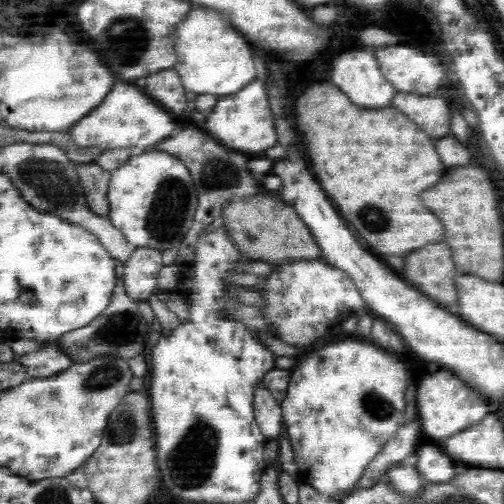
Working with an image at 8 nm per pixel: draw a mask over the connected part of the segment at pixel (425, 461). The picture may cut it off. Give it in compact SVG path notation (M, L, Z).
M422 444L416 450L418 456L416 468L419 475L423 476L424 480L428 480L429 483L450 483L454 480L456 474L454 464L442 452L430 444Z

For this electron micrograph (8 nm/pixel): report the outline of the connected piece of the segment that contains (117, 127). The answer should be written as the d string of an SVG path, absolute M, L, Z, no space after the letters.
M116 80L116 88L108 92L104 98L104 104L100 104L96 110L92 110L84 120L76 122L69 128L70 136L78 146L82 148L100 147L108 148L148 148L164 138L168 138L176 124L174 118L168 116L162 108L158 108L146 94L140 94L138 90L132 90L136 86L130 86L122 80Z

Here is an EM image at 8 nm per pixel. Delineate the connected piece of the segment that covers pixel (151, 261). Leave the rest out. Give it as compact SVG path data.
M152 248L133 249L124 265L122 275L126 294L138 302L148 302L148 298L158 292L157 278L163 267L161 252Z

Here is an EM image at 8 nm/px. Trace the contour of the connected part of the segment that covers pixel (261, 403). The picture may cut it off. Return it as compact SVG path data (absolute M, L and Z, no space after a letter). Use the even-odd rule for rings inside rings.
M261 382L255 388L253 413L256 416L256 424L267 440L279 440L284 435L281 405Z

